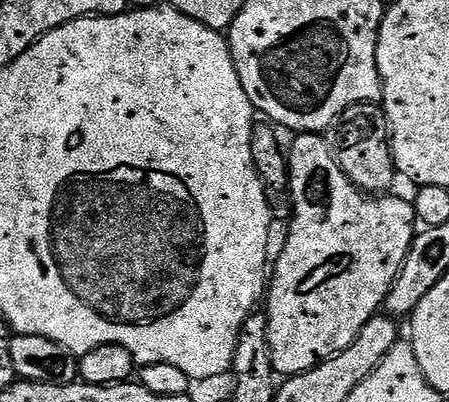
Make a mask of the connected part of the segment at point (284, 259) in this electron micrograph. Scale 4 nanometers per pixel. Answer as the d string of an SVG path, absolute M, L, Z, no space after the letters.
M297 134L292 137L293 145L287 148L287 163L289 165L289 187L288 195L293 195L293 221L289 224L289 232L285 236L283 254L275 261L271 268L271 279L267 284L267 330L269 332L269 345L271 346L271 362L274 373L278 377L288 378L291 376L302 376L305 372L310 372L315 366L319 366L325 360L332 360L343 350L355 342L359 330L367 326L367 322L372 316L378 315L382 311L385 299L390 288L397 280L399 270L409 253L409 247L413 245L415 229L419 221L417 212L408 199L400 200L394 194L366 194L357 185L347 178L345 171L337 164L337 158L333 155L330 141L321 134Z

